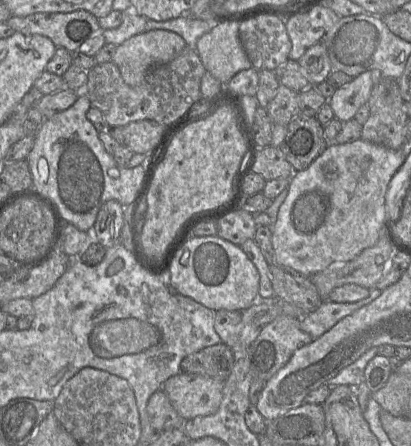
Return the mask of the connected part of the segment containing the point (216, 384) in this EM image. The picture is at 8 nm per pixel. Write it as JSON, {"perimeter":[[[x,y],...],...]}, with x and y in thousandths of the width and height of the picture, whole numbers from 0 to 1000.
{"perimeter":[[[438,834],[409,848],[389,872],[406,883],[431,926],[450,942],[460,942],[482,933],[513,930],[530,919],[540,897],[545,857],[545,852],[494,841]]]}

